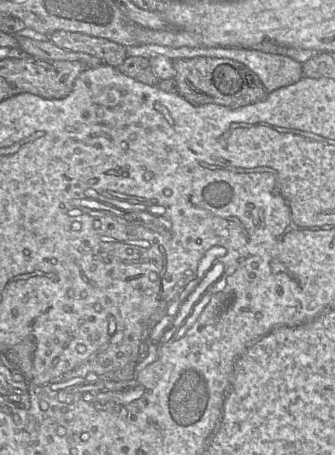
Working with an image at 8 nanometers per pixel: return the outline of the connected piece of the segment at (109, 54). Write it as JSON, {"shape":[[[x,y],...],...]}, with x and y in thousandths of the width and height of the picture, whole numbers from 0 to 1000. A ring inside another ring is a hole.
{"shape":[[[173,66],[143,77],[143,88],[176,105],[272,121],[299,138],[349,149],[376,130],[367,99],[301,81]]]}

